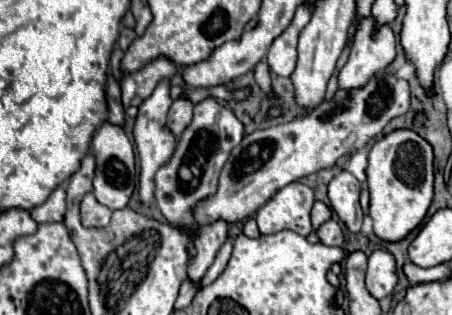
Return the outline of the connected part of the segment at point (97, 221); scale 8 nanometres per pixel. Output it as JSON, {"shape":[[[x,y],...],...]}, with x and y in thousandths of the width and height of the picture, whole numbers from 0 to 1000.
{"shape":[[[195,613],[177,644],[177,695],[186,721],[239,721],[248,670],[212,638],[204,613]]]}

